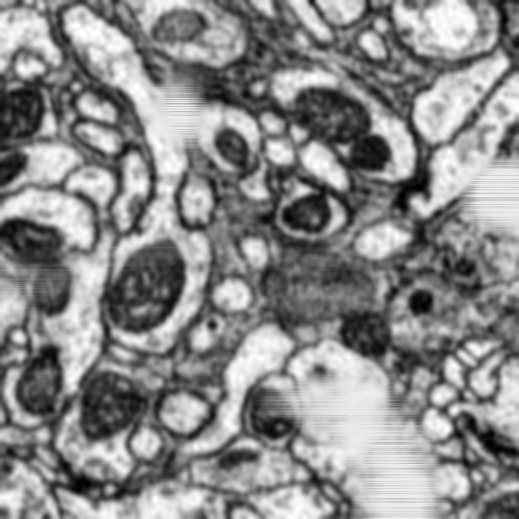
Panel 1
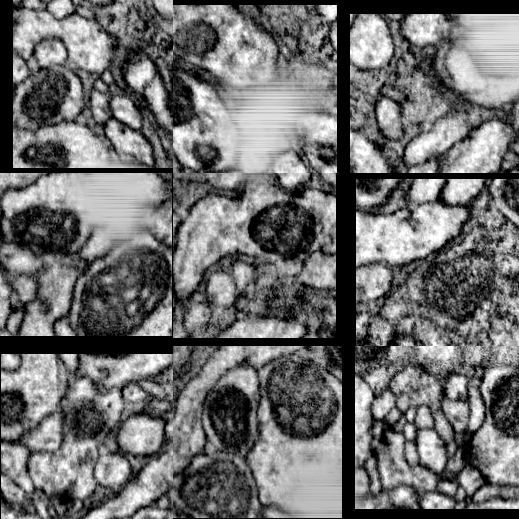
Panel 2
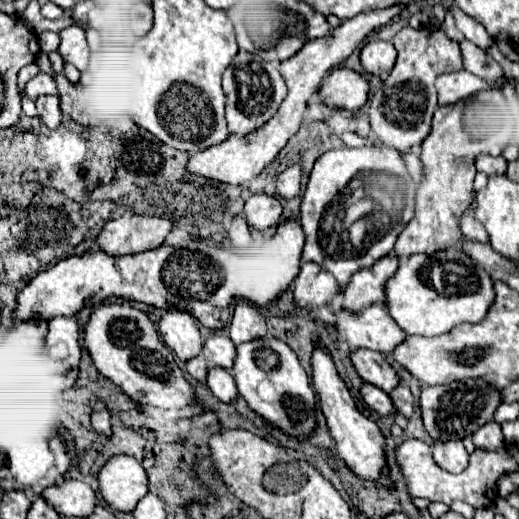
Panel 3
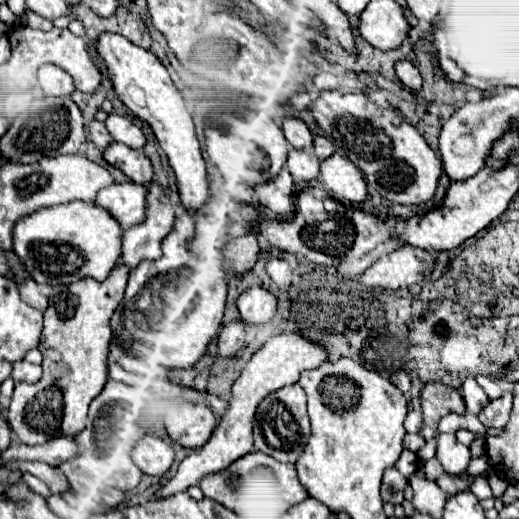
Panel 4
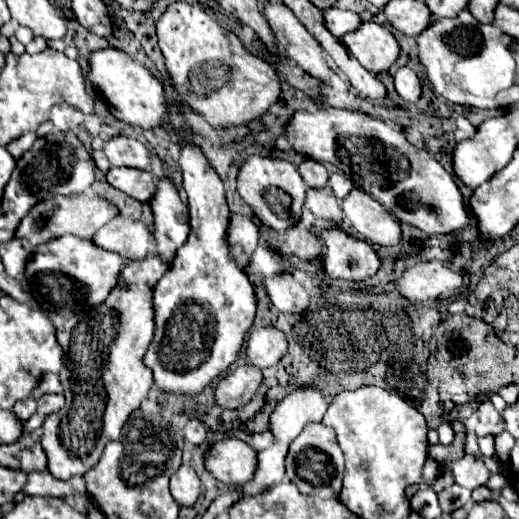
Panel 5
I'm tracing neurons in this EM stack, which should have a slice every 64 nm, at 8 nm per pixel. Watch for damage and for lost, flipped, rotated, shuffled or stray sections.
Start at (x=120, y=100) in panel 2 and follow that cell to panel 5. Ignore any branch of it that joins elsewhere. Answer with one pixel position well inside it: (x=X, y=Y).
(x=124, y=152)

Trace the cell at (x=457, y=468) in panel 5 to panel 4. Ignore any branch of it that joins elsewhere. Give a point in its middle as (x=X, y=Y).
(x=455, y=459)

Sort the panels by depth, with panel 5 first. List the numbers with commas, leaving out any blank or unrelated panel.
5, 1, 4, 3, 2

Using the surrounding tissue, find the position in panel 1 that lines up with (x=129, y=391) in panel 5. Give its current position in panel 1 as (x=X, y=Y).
(x=89, y=343)

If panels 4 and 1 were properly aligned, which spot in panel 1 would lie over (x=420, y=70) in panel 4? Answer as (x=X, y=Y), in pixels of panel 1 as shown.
(x=388, y=45)

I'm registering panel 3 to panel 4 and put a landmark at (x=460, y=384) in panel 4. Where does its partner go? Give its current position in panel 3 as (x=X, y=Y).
(x=68, y=120)

